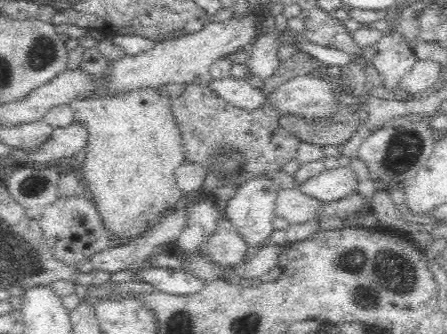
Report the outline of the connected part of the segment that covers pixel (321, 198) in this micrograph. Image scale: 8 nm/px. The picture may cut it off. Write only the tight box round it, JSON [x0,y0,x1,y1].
[297,166,358,203]

